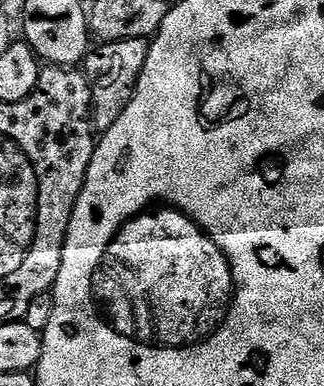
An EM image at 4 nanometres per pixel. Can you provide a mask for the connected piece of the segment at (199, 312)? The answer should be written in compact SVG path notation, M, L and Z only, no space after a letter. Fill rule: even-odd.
M155 196L111 232L111 240L103 244L103 252L99 252L95 268L91 268L91 288L87 292L91 292L95 320L111 336L119 336L119 340L127 340L127 344L135 344L143 352L195 352L195 348L211 344L219 332L227 332L227 320L231 320L235 300L239 300L239 280L235 280L235 264L227 256L227 248L207 232L207 224L195 220L183 204Z

